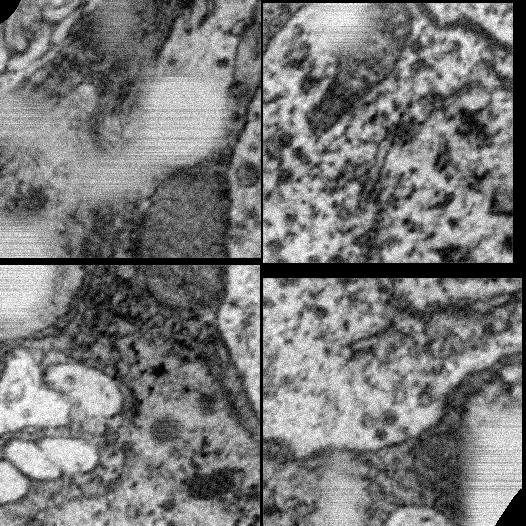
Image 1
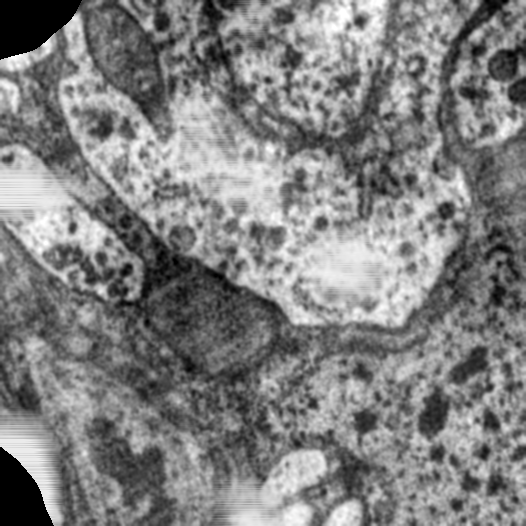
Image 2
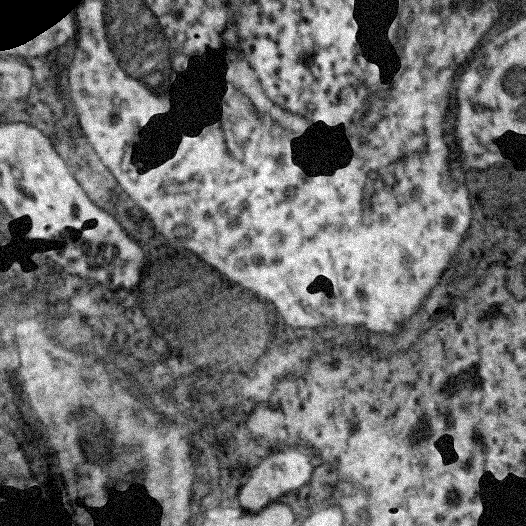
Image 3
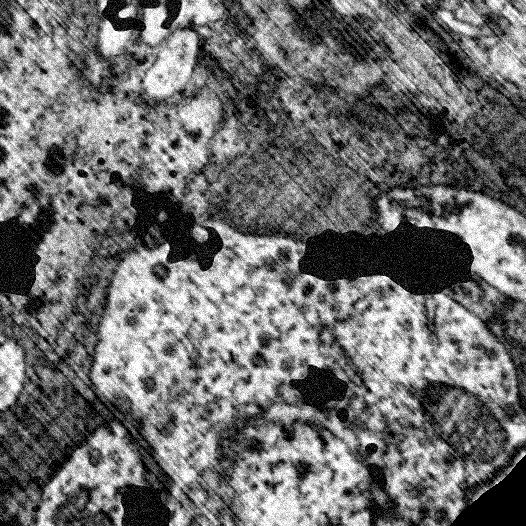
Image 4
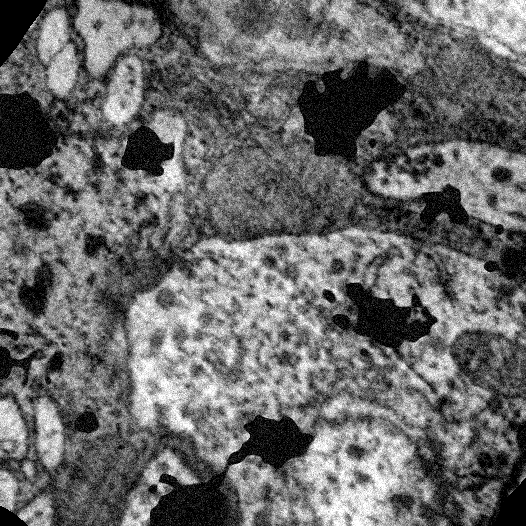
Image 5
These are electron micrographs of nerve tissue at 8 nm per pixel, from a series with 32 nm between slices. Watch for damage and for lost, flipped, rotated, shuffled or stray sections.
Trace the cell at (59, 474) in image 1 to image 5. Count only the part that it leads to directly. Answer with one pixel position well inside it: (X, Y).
(53, 35)

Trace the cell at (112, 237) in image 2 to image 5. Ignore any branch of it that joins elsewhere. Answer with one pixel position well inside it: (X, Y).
(508, 189)

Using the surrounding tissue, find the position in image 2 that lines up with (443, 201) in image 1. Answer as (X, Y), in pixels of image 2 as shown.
(294, 61)

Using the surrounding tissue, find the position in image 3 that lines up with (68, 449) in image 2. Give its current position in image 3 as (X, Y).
(56, 435)

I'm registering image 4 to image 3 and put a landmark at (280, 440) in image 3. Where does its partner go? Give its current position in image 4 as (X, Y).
(180, 105)

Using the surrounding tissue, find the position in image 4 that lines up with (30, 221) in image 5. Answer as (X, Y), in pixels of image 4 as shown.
(49, 162)

